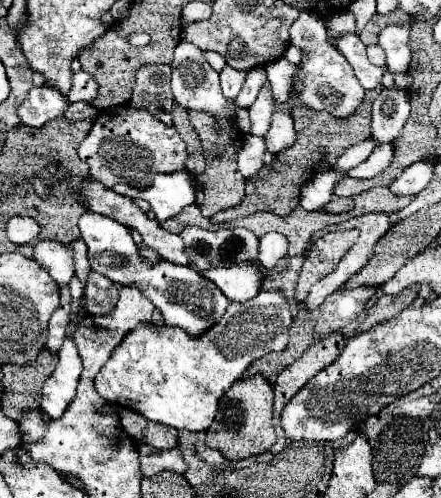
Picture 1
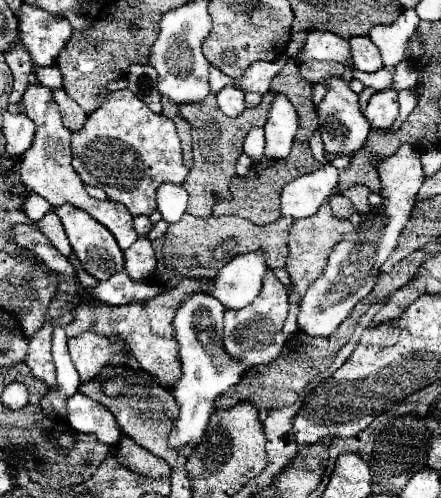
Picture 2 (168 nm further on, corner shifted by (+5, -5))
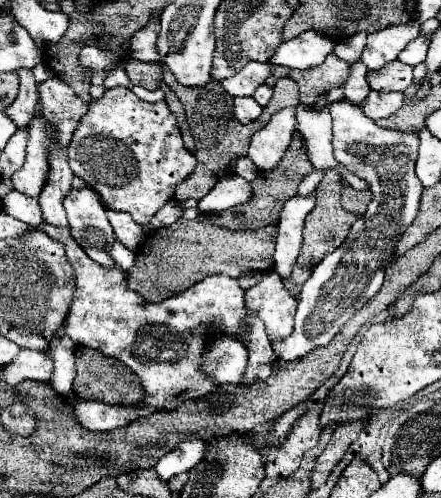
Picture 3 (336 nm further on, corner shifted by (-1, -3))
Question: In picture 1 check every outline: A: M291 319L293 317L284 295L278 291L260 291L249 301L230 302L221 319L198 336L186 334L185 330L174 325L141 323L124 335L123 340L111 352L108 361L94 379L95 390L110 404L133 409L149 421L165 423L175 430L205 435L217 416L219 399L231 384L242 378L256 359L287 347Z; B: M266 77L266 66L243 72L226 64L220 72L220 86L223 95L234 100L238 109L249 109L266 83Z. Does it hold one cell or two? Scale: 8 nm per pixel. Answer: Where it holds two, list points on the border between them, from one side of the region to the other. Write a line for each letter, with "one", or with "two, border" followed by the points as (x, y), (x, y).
A: one
B: two, border (246, 72), (240, 90), (233, 99)

